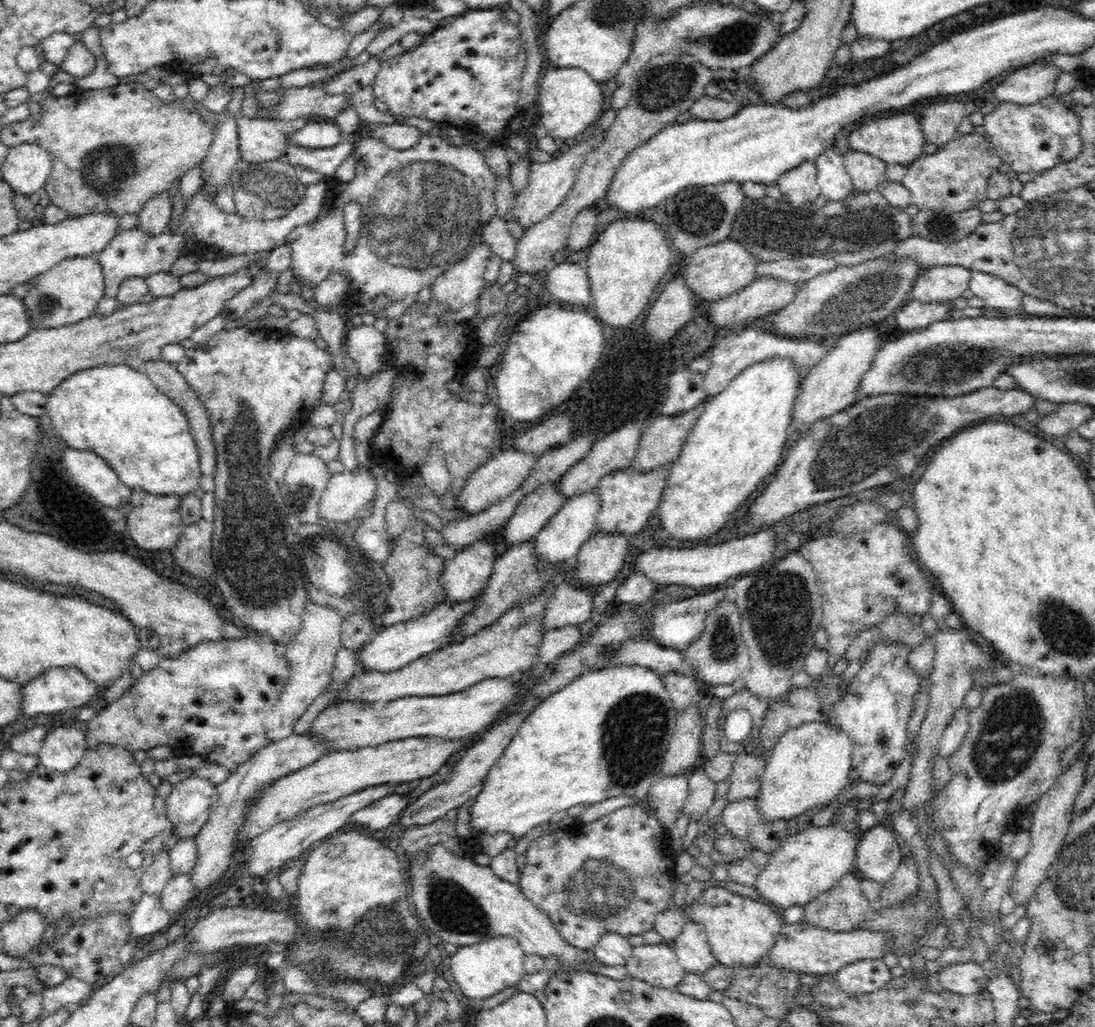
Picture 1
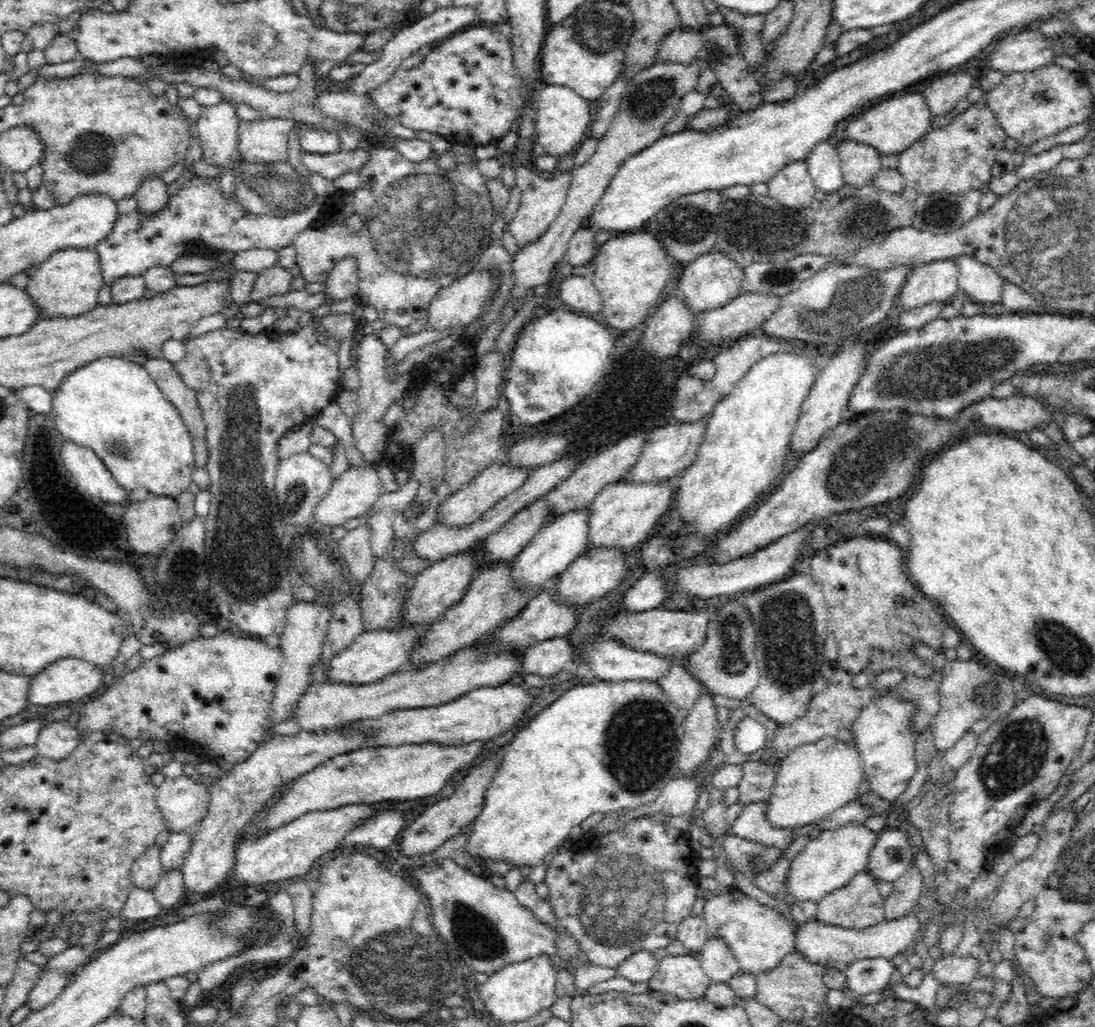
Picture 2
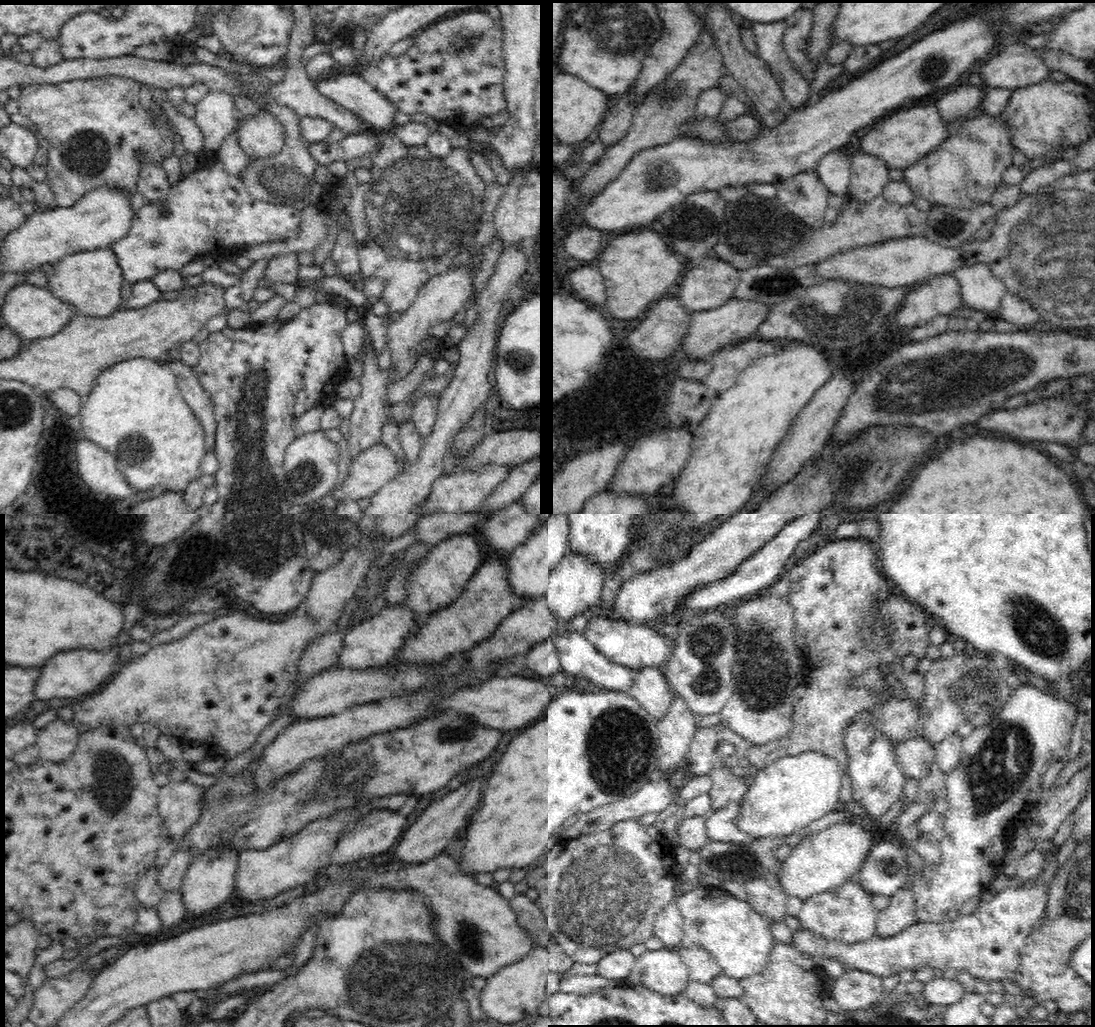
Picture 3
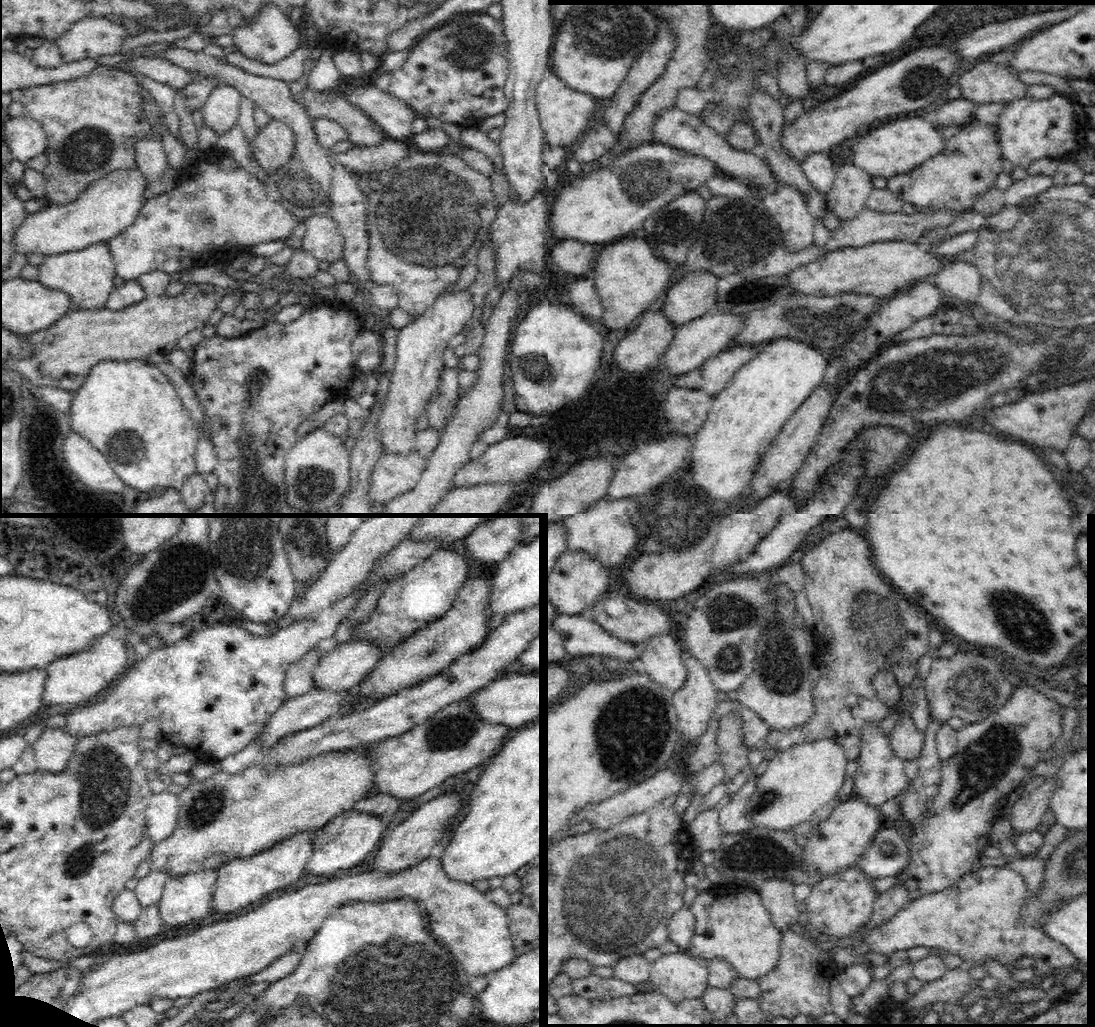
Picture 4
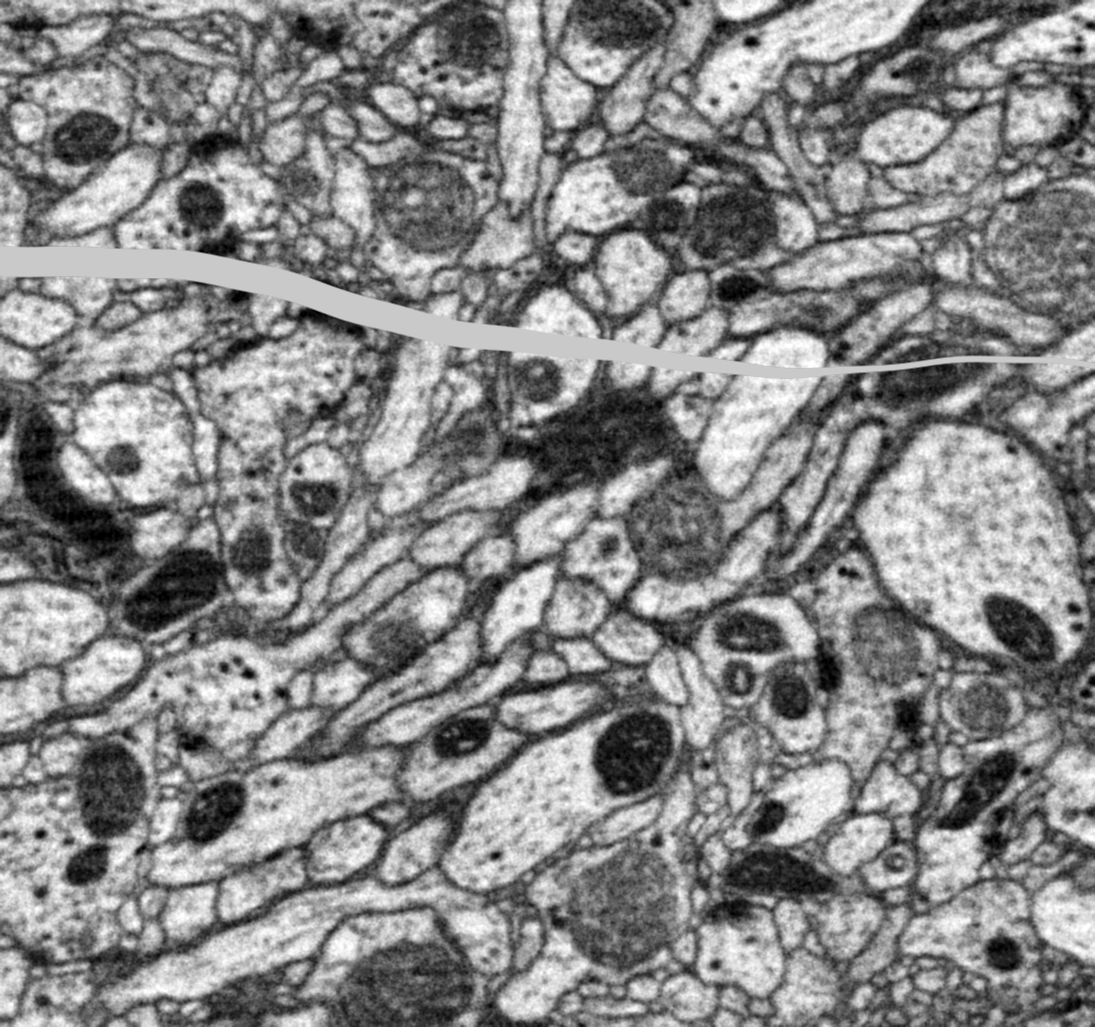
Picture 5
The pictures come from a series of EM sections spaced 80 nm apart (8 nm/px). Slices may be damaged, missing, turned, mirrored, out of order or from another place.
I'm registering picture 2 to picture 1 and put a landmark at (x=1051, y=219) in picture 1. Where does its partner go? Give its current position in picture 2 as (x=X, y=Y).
(x=1050, y=200)

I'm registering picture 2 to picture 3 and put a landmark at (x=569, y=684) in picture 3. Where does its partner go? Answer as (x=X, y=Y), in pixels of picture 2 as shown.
(x=579, y=681)

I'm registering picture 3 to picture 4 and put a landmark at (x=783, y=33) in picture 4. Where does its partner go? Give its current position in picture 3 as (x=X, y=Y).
(x=799, y=26)

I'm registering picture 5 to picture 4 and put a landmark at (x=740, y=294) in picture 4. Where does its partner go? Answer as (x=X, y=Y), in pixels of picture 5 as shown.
(x=740, y=286)

